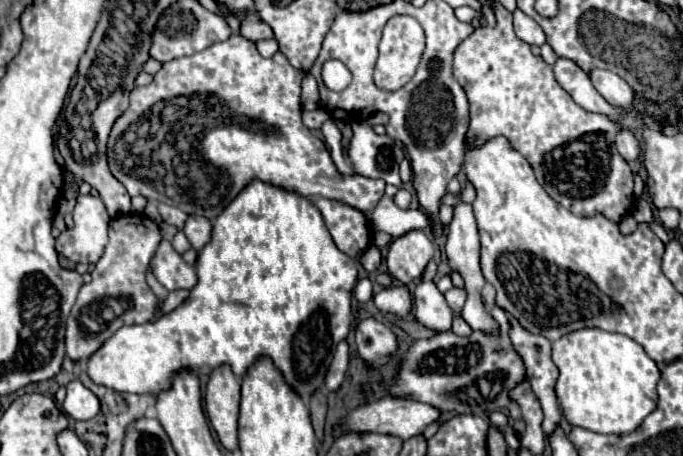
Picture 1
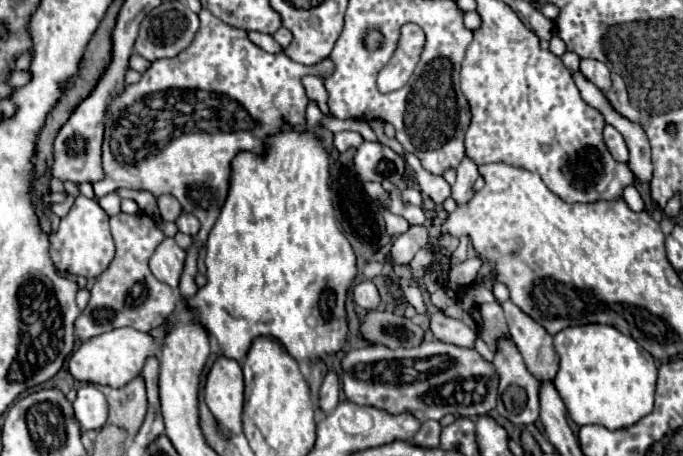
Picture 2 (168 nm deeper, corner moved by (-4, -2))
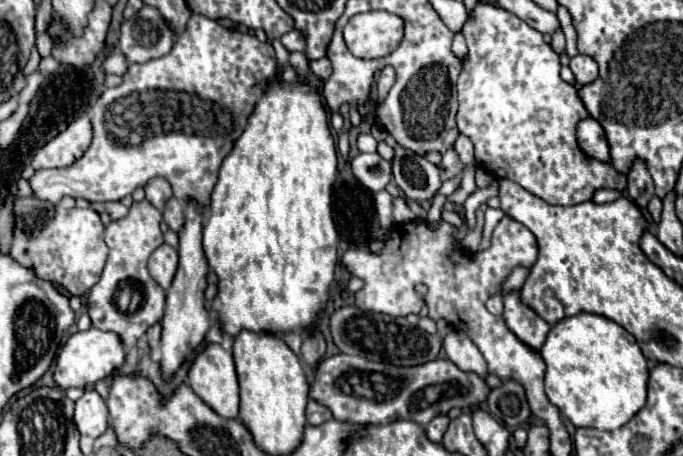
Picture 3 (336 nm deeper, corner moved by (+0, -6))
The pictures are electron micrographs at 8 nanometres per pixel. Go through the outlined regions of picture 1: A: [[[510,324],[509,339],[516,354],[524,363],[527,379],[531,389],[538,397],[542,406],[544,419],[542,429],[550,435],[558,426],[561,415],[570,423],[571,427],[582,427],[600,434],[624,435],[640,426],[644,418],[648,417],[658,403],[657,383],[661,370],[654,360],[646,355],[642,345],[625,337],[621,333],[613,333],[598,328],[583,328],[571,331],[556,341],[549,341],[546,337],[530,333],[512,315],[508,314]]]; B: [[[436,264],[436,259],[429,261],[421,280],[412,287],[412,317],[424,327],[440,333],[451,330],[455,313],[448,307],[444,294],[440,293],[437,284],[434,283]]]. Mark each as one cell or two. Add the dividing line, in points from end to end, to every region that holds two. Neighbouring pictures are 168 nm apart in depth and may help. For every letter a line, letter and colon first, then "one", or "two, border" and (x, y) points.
A: two, border (552, 342), (550, 356), (558, 370), (554, 389), (562, 414)
B: one

